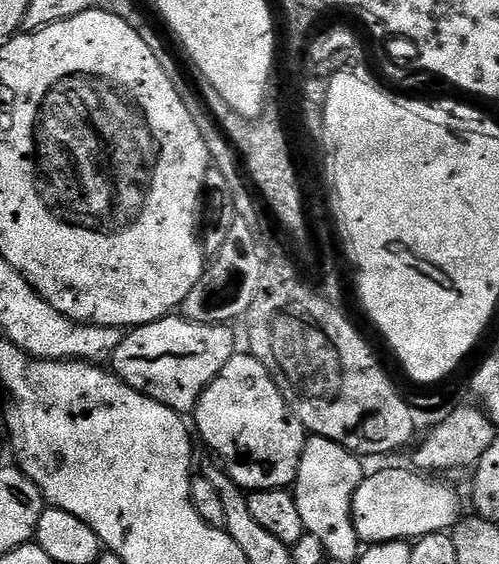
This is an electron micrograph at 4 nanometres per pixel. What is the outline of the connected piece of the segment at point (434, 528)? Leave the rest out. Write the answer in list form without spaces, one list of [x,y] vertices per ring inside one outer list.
[[[383,469],[370,476],[369,474],[364,476],[352,501],[353,522],[361,541],[367,545],[391,541],[414,541],[429,534],[450,532],[464,518],[463,503],[453,488],[433,481],[436,480],[421,476],[409,469],[407,471]]]

